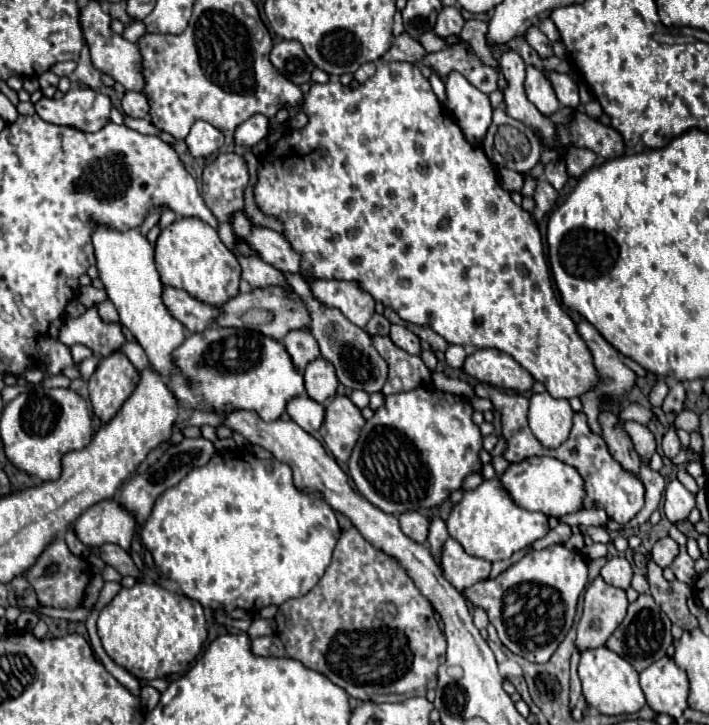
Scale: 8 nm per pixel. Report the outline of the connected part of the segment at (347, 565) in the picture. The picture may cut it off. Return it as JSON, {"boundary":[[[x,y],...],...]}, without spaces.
{"boundary":[[[355,528],[341,534],[333,560],[323,578],[303,598],[287,600],[275,614],[277,636],[287,656],[303,662],[307,668],[325,674],[349,696],[367,700],[371,694],[409,694],[437,678],[437,668],[445,662],[447,642],[437,626],[435,612],[427,598],[419,594],[405,570],[381,550],[373,548]]]}

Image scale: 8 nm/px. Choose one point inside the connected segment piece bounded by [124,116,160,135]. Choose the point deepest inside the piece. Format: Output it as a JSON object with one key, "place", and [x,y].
{"place":[145,126]}

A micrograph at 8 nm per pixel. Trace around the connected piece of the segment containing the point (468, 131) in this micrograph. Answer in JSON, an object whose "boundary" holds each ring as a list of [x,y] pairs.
{"boundary":[[[449,72],[445,78],[447,112],[461,126],[465,138],[479,146],[492,122],[493,108],[489,96],[477,90],[459,72]]]}

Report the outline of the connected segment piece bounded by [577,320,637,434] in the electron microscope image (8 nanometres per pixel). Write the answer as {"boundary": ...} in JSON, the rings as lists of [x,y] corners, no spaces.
{"boundary":[[[581,320],[579,324],[577,324],[577,330],[579,330],[579,334],[583,336],[583,340],[587,342],[587,346],[589,346],[589,350],[591,350],[591,354],[593,354],[593,362],[595,362],[595,368],[597,368],[597,374],[599,374],[599,382],[597,382],[597,386],[595,388],[591,388],[591,390],[587,390],[585,394],[581,394],[581,404],[583,404],[583,412],[587,414],[587,420],[589,420],[589,426],[597,432],[597,434],[601,434],[601,430],[599,430],[599,422],[597,422],[597,414],[599,414],[599,410],[601,410],[601,404],[605,402],[605,400],[611,400],[611,398],[617,398],[617,396],[621,396],[621,394],[629,394],[631,392],[631,388],[635,386],[635,382],[637,382],[637,376],[635,376],[635,372],[631,370],[631,368],[627,368],[623,362],[621,362],[621,358],[619,358],[619,352],[587,322],[587,320]]]}

